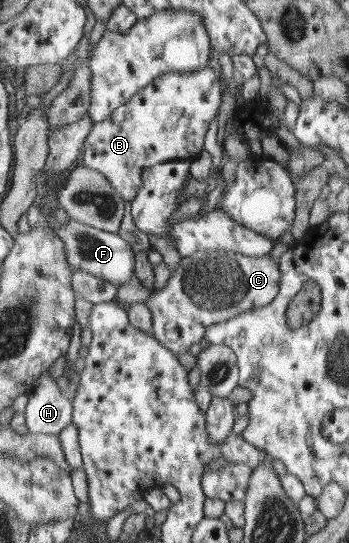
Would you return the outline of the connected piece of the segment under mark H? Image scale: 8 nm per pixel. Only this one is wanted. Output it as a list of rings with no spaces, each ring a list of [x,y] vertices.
[[[48,371],[29,393],[25,421],[30,433],[61,434],[71,423],[71,397],[59,392],[57,381]]]

